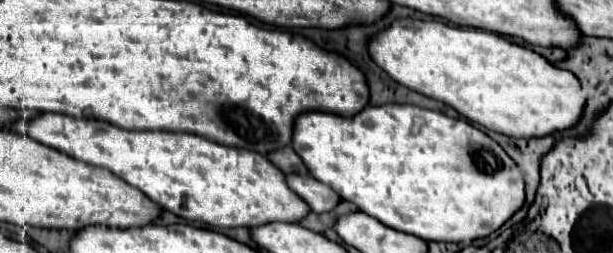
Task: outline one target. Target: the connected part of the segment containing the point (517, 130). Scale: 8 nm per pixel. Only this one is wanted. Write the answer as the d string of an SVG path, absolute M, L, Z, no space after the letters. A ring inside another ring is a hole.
M399 17L387 29L375 33L369 39L367 51L371 59L397 83L451 105L457 113L473 123L511 137L543 137L553 131L573 127L581 117L585 103L585 95L573 73L557 69L533 49L511 43L507 37L495 35L485 29L481 31L473 27L453 27L441 21Z

